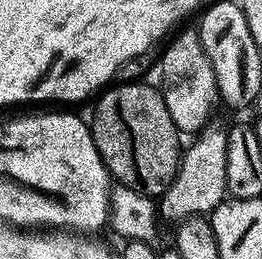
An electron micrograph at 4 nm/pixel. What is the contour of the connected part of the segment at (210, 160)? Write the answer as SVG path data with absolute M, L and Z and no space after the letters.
M214 122L200 129L191 145L181 152L179 169L173 182L166 189L157 204L162 221L177 224L189 218L202 217L214 212L227 196L227 133L228 129L218 128Z

